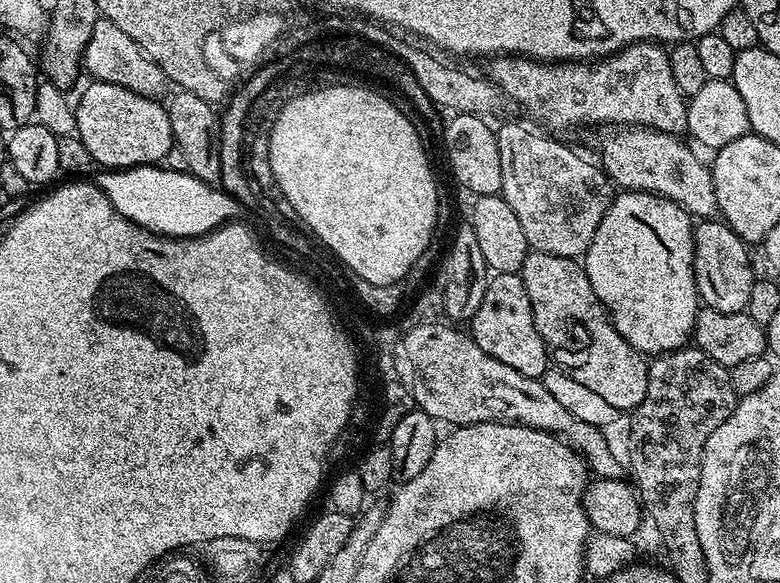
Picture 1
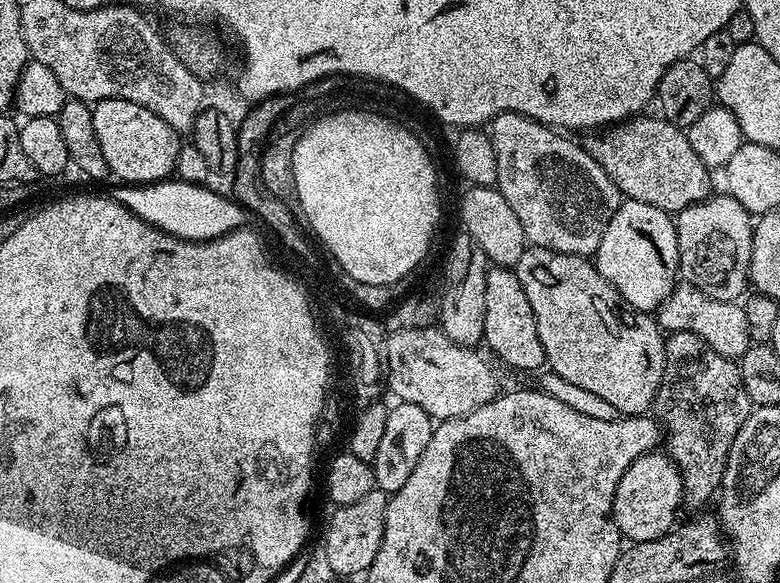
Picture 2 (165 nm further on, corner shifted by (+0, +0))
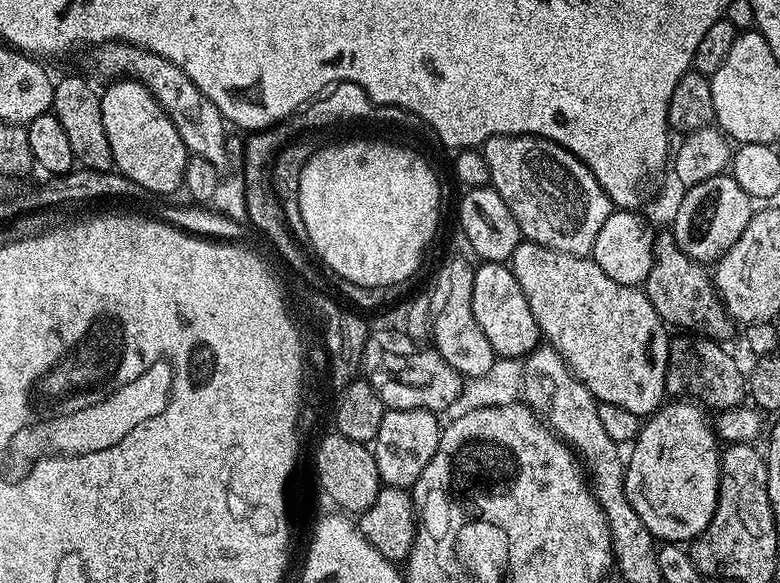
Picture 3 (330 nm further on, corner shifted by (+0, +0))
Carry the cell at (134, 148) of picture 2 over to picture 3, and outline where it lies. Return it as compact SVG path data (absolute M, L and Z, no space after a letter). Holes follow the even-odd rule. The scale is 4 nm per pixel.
M117 78L107 87L100 92L100 105L102 126L106 126L115 171L133 179L148 194L157 192L160 196L168 196L171 192L179 193L190 153L166 110L162 110L151 90L138 80Z

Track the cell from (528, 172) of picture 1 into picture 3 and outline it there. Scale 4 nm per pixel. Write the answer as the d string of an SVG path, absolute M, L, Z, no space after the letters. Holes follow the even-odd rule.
M495 136L482 145L482 151L490 166L491 187L495 188L502 202L510 206L510 214L514 214L514 222L518 222L520 235L525 241L571 256L591 253L594 238L598 238L602 222L612 216L614 205L606 190L598 186L598 178L594 178L592 171L578 157L541 136Z

